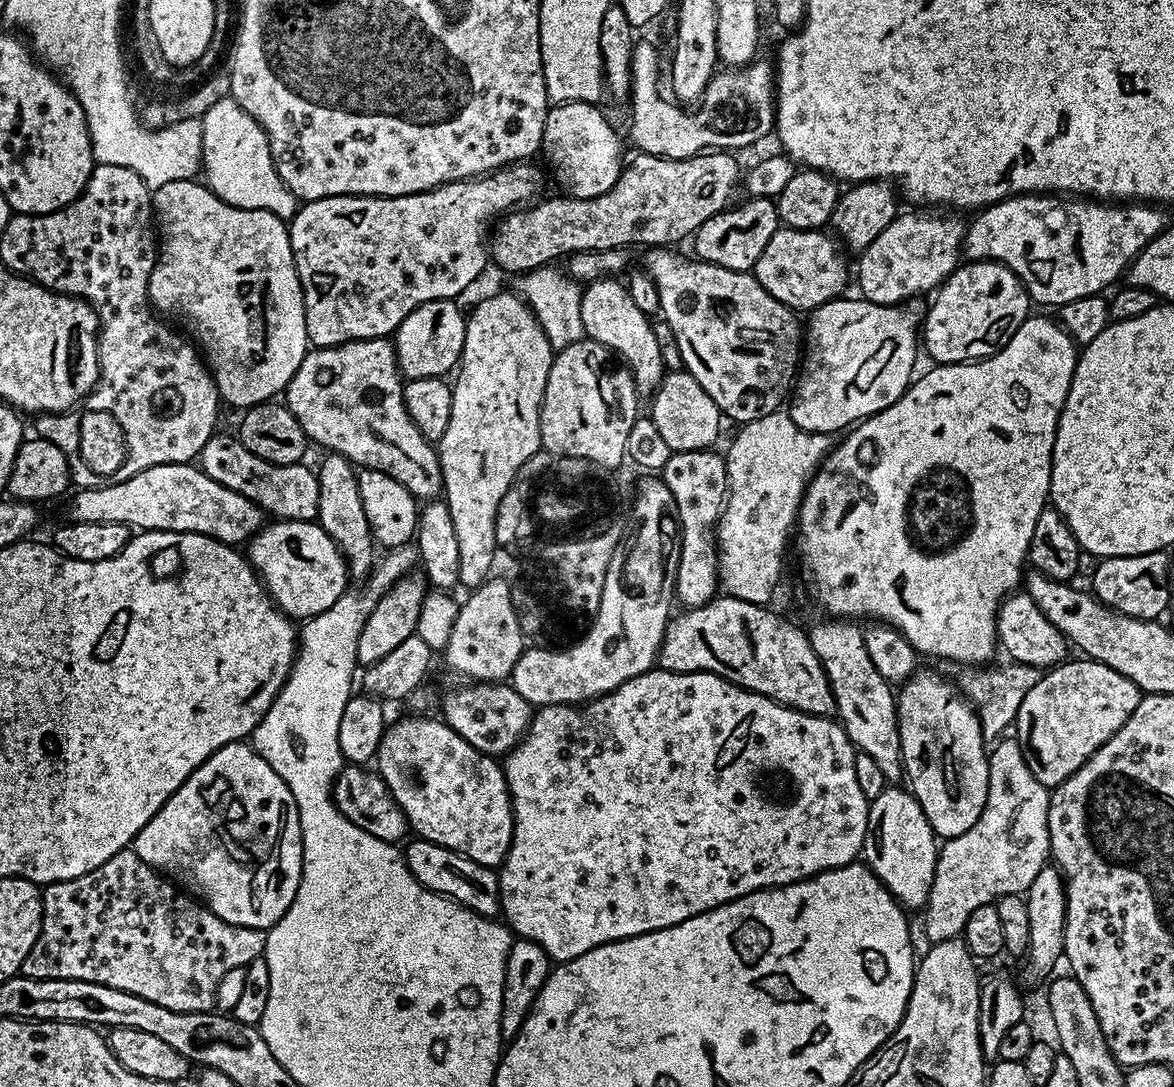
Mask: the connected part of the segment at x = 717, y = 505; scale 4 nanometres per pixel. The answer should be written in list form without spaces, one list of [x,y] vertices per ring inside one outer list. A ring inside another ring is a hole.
[[[702,448],[689,452],[673,452],[672,457],[666,462],[662,479],[672,495],[674,515],[678,521],[678,559],[674,564],[674,596],[677,601],[680,599],[684,603],[685,609],[697,608],[707,604],[718,592],[718,549],[714,529],[720,519],[720,513],[724,510],[728,494],[724,456],[716,453],[716,450]]]

